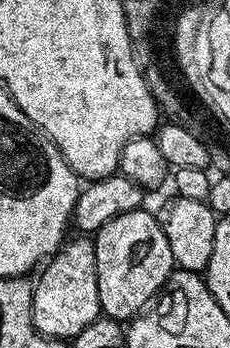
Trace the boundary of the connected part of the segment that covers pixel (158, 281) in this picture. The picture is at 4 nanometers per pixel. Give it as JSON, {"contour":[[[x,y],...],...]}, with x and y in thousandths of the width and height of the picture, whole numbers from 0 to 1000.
{"contour":[[[609,595],[509,615],[474,629],[474,641],[439,649],[404,681],[422,733],[430,885],[443,908],[483,911],[522,928],[565,925],[570,914],[604,908],[709,839],[709,822],[765,770],[752,721],[735,721],[735,687],[717,687],[717,664],[700,664],[687,621],[670,609],[635,612],[630,603],[635,598]]]}

